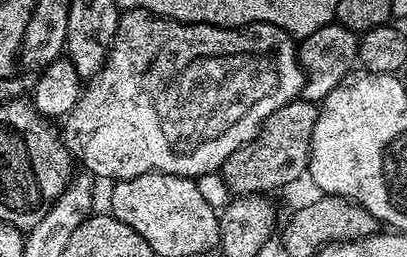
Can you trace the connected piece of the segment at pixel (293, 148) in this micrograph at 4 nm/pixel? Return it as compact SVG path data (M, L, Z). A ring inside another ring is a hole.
M292 100L274 109L265 118L260 133L249 144L234 149L228 156L228 165L223 165L222 175L229 193L237 197L272 194L275 188L284 188L300 175L303 177L312 158L311 135L319 112L319 107L308 100Z

